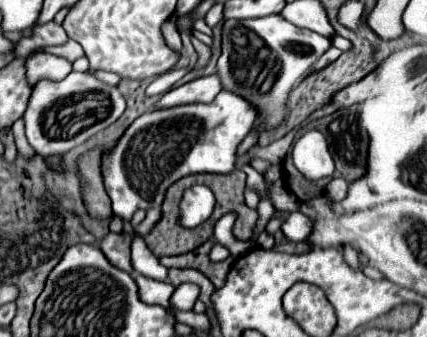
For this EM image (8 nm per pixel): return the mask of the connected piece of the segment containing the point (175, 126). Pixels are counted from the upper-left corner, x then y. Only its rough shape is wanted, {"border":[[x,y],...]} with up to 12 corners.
{"border":[[210,104],[142,114],[104,156],[132,266],[168,270],[128,218],[200,172],[234,172],[254,108]]}

